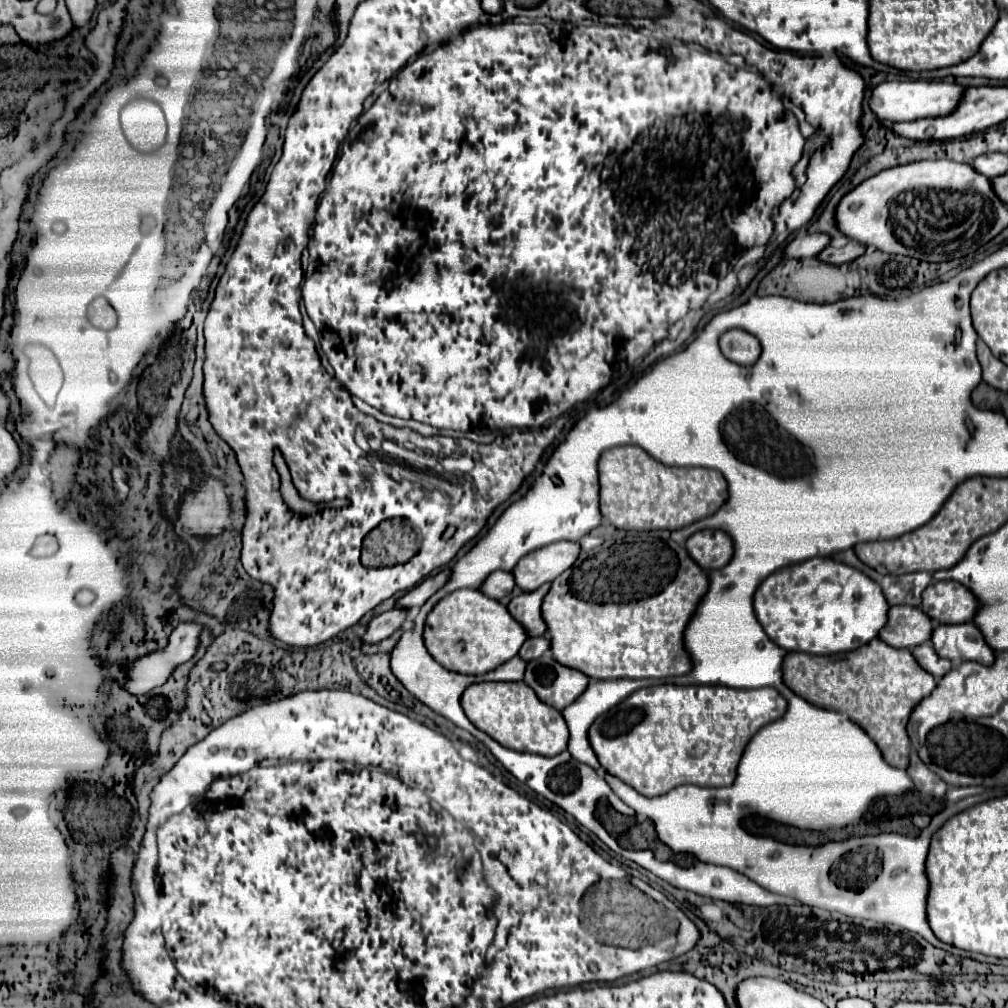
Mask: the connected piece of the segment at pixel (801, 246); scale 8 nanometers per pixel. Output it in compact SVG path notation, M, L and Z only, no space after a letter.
M804 233L798 235L784 251L784 257L816 257L820 251L824 251L830 245L832 237L826 233Z

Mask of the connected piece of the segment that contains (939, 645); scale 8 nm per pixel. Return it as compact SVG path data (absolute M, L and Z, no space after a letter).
M974 623L940 625L932 633L932 643L936 653L950 661L978 661L988 665L996 659L994 649Z

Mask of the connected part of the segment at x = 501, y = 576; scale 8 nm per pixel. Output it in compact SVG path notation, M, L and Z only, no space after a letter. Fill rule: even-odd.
M494 571L492 575L488 575L488 579L480 587L480 591L484 591L492 599L502 599L502 597L510 595L514 587L516 587L516 581L510 571Z

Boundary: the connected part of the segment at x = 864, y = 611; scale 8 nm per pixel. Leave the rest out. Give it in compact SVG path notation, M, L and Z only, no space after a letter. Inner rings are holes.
M814 557L790 567L782 567L780 571L774 571L770 577L766 577L754 593L754 611L766 635L786 651L810 649L806 653L812 655L854 651L872 641L874 637L878 637L884 623L888 623L888 607L890 605L884 599L884 593L880 591L880 587L876 587L876 583L872 583L872 579L868 579L854 567L838 563L830 557Z

